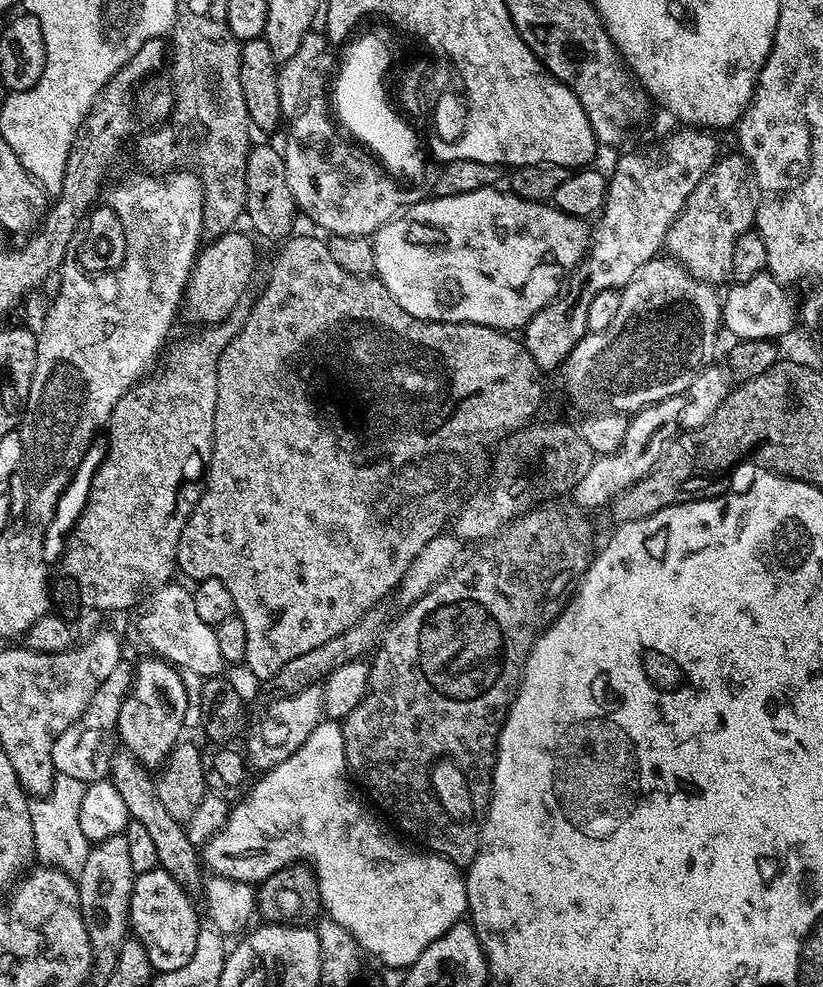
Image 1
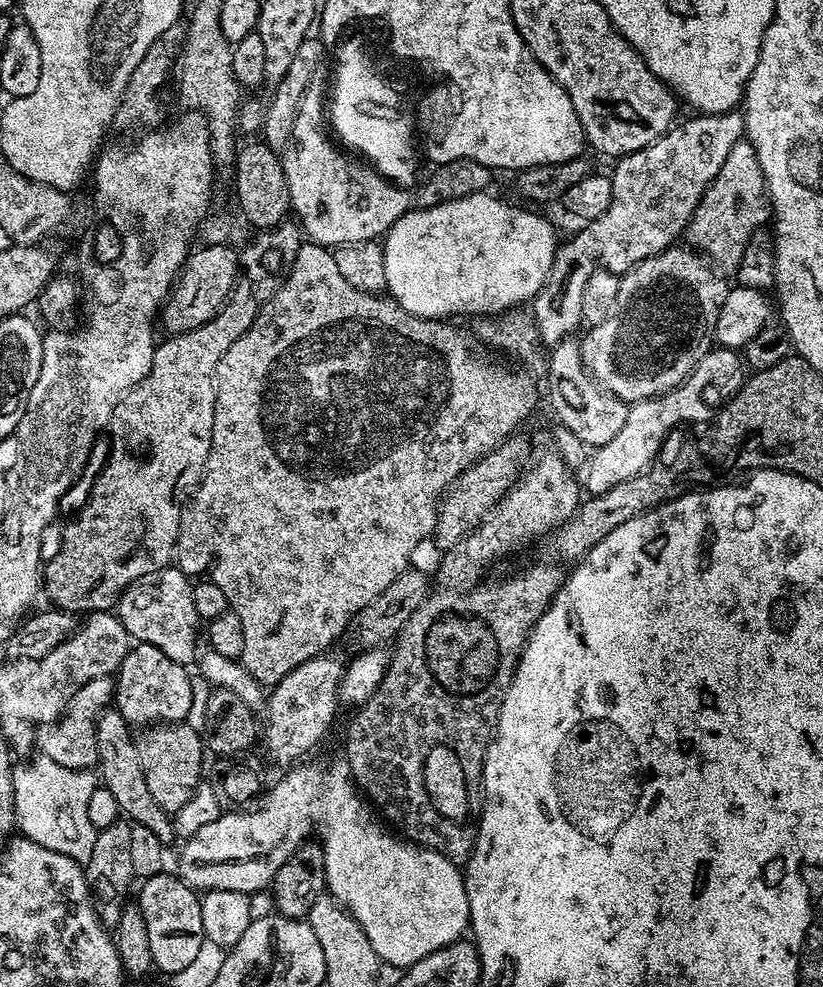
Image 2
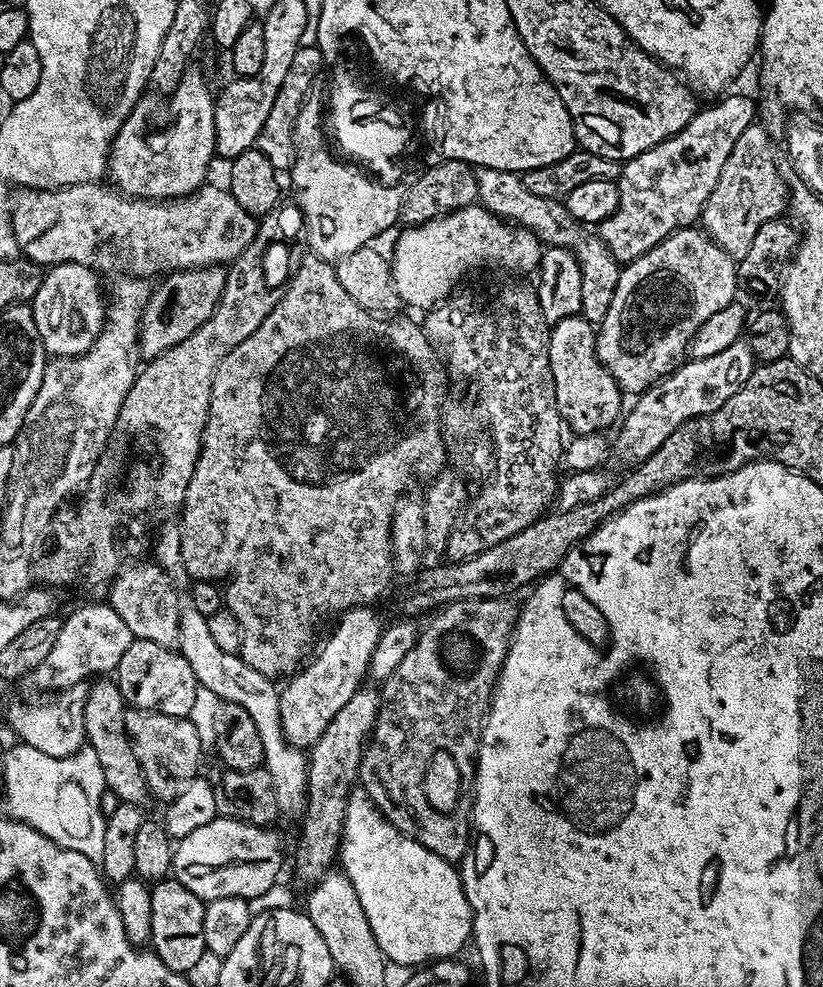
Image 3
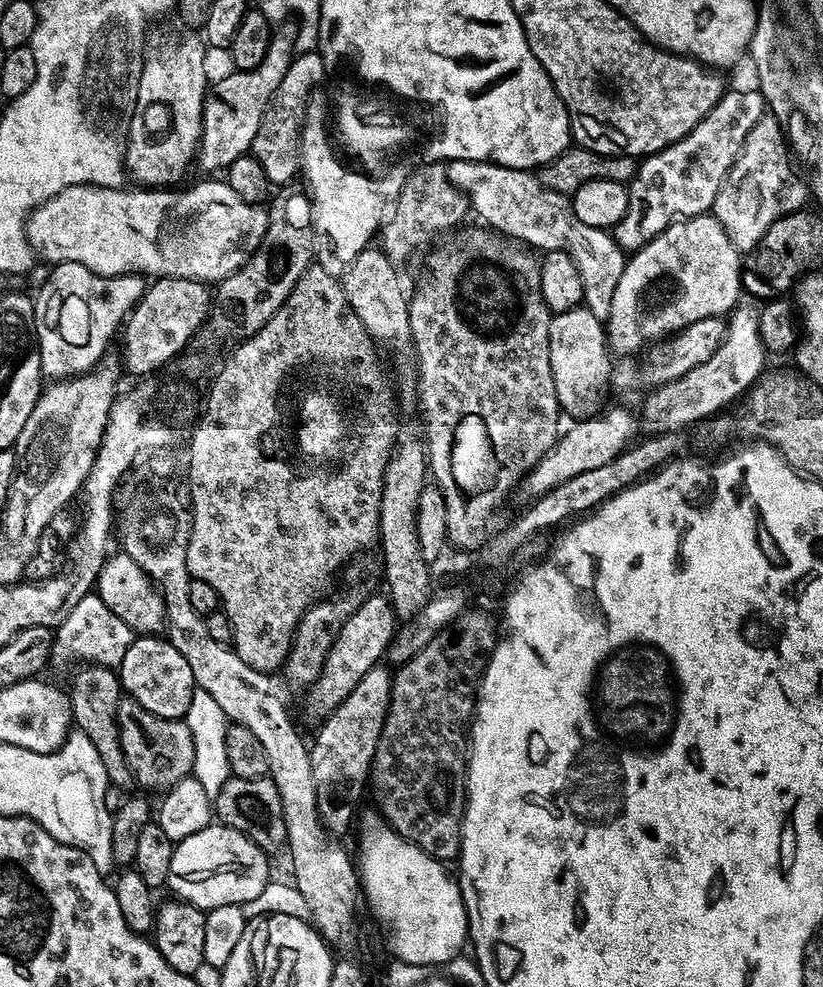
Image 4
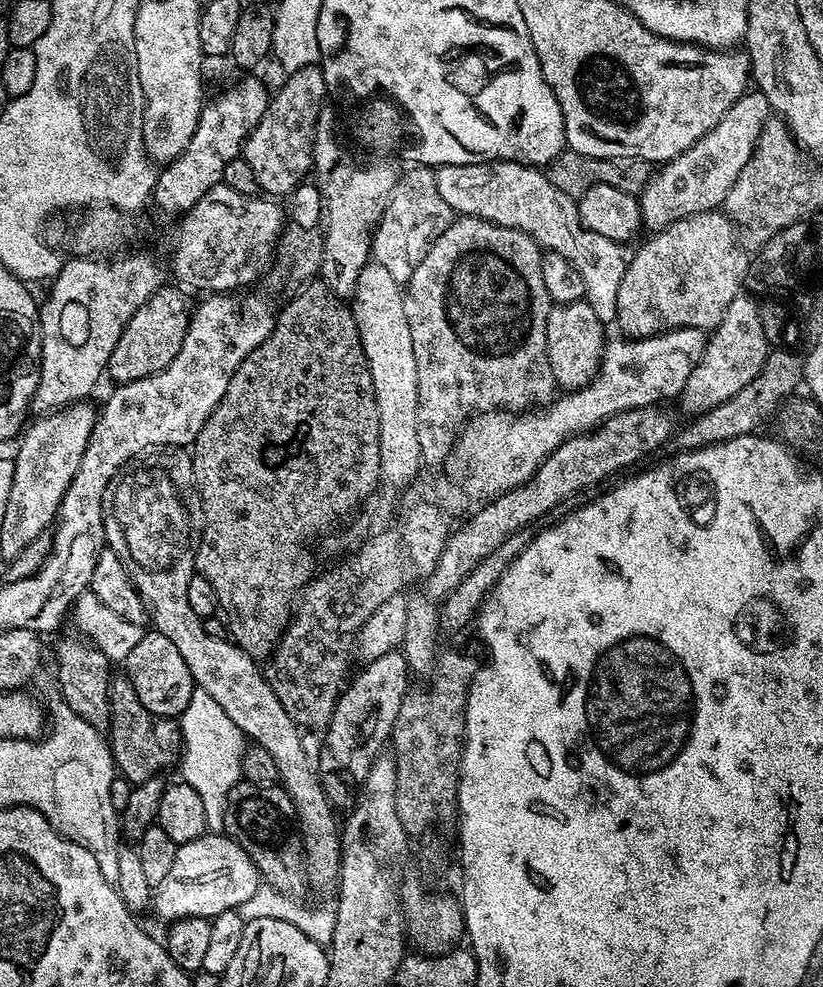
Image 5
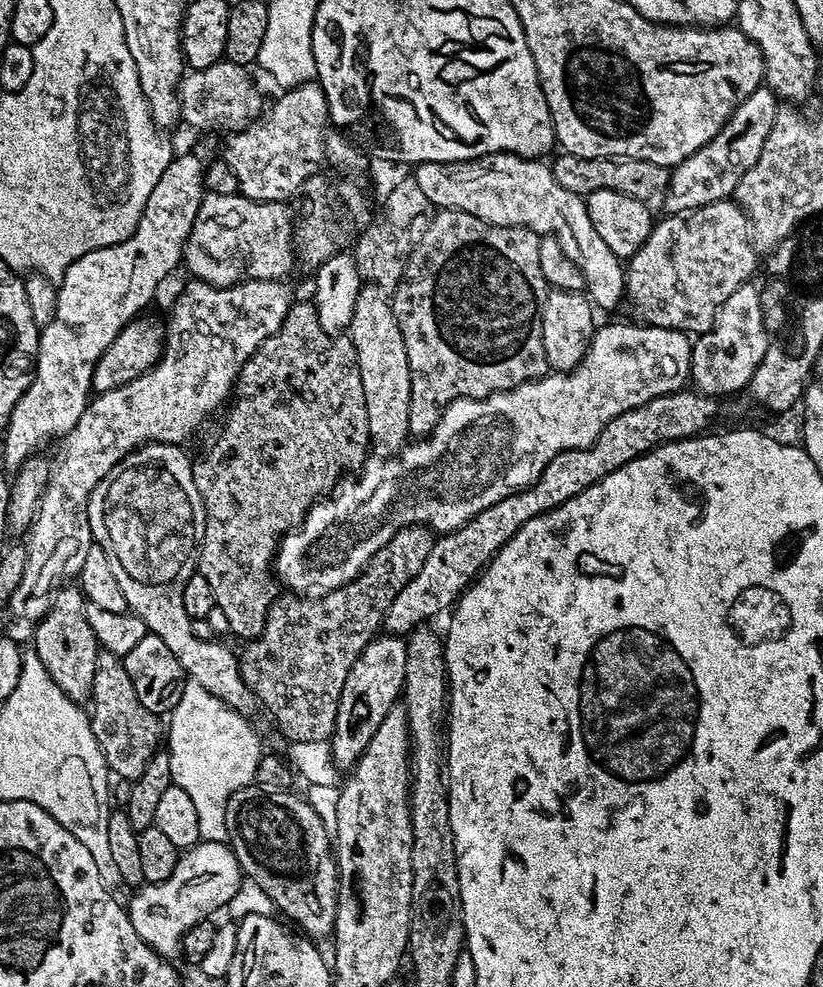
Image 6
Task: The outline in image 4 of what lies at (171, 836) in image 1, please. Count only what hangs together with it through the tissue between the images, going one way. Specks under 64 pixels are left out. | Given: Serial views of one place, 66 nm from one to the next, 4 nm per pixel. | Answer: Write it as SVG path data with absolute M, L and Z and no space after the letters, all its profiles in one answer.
M81 663L80 668L72 676L72 681L66 684L68 701L72 707L72 722L79 731L94 742L94 750L98 750L98 758L102 758L102 766L106 766L108 783L121 790L133 787L132 768L126 762L120 745L118 730L118 710L122 703L120 677L115 671L101 664Z

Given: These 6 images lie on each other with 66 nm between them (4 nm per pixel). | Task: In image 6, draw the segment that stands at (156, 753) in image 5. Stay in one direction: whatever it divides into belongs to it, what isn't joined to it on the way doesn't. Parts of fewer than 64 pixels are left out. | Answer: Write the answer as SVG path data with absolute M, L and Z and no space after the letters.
M101 650L94 666L94 686L90 697L90 719L94 738L108 763L109 773L122 779L136 781L143 773L148 760L161 747L162 728L155 724L154 714L138 702L134 682L126 674L121 657Z

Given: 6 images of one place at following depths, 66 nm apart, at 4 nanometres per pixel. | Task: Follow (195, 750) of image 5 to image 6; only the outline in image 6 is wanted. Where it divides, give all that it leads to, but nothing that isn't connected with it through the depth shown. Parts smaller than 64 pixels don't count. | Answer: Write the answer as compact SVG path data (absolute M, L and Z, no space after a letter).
M191 682L185 683L178 706L174 706L174 710L167 717L166 751L170 766L174 770L174 783L182 786L182 790L186 790L186 794L190 794L194 802L201 841L227 841L226 802L238 789L249 787L256 779L262 750L260 736L248 725L248 719L247 715L235 712L226 702L222 702L210 690L206 690L206 686L198 686Z

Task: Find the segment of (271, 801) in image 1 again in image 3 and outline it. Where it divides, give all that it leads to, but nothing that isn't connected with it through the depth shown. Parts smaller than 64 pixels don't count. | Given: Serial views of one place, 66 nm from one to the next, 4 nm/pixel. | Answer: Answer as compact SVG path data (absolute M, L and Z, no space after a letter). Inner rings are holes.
M359 786L348 793L338 864L344 877L354 886L362 910L366 910L366 922L370 922L370 930L374 930L374 938L383 950L385 960L423 966L455 957L460 954L456 952L463 950L464 943L472 940L472 911L457 865L451 860L443 860L434 854L434 850L426 850L426 846L399 832L387 816L381 814L370 794ZM217 815L215 820L178 841L172 853L171 875L199 900L237 896L250 902L277 883L284 852L280 849L279 834L272 831L276 830Z

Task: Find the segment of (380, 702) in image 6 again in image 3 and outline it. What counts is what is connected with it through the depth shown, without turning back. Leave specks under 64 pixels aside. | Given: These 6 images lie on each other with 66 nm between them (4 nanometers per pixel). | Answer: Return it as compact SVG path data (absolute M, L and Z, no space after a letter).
M361 686L354 698L350 698L350 702L346 702L346 706L342 706L342 710L334 714L334 719L330 726L326 726L322 738L318 738L318 742L310 749L308 791L302 809L304 821L300 824L300 841L296 844L296 861L292 864L297 882L305 886L316 884L338 860L348 793L357 787L364 745L372 735L380 709L379 691L375 687L368 687L372 686Z

